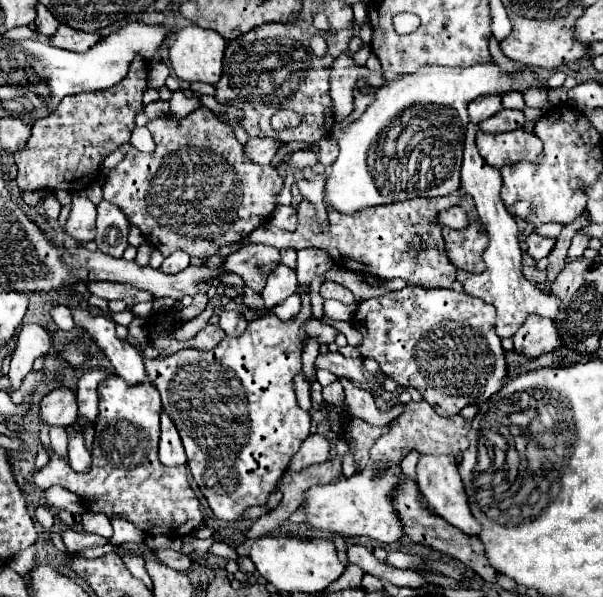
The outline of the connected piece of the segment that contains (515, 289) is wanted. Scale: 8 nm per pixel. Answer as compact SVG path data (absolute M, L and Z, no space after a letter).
M468 125L468 133L466 133L466 147L464 147L464 163L462 163L462 189L474 197L476 203L476 211L480 215L480 221L484 223L486 231L488 231L488 239L490 245L484 253L484 263L486 263L486 271L480 275L474 273L466 273L462 269L458 269L456 273L456 281L462 283L462 289L466 295L478 297L484 303L490 303L496 307L498 313L498 321L496 321L496 333L498 337L514 337L514 333L526 323L526 319L530 315L540 315L540 317L550 317L554 319L558 315L558 299L550 297L546 293L542 293L534 283L526 281L522 275L522 251L518 245L518 227L514 217L506 211L502 199L500 199L500 187L502 187L502 177L500 171L496 167L490 167L480 153L476 151L474 145L474 137L476 137L478 127L476 125Z

